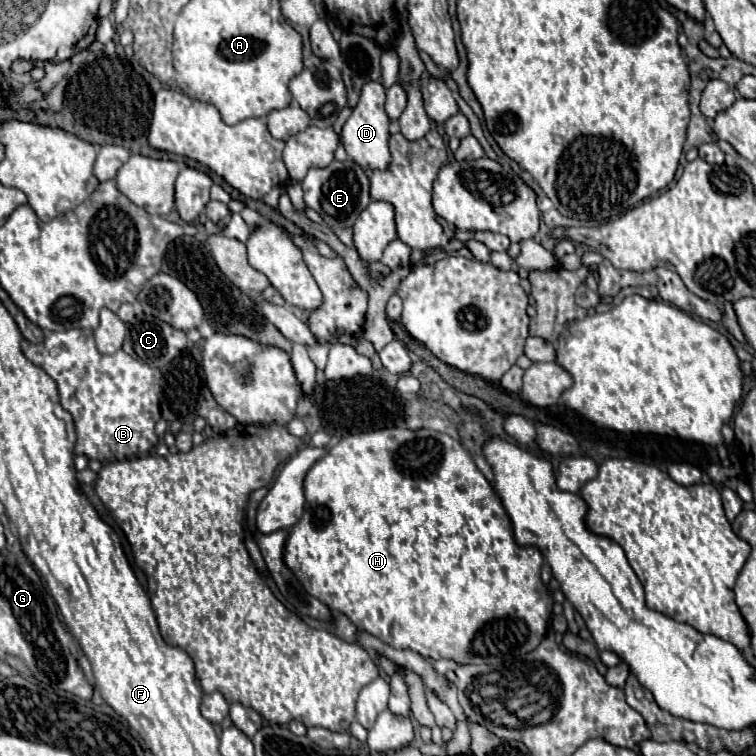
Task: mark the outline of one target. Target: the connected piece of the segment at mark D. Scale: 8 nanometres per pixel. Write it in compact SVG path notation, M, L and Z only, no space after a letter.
M369 81L363 85L361 95L359 95L359 103L353 109L351 117L345 121L343 131L341 131L341 141L345 145L345 151L351 159L355 159L355 163L359 163L361 167L369 167L369 169L385 169L391 161L389 157L389 147L387 147L387 139L389 139L389 131L387 131L387 123L389 117L385 113L385 87L381 83Z

